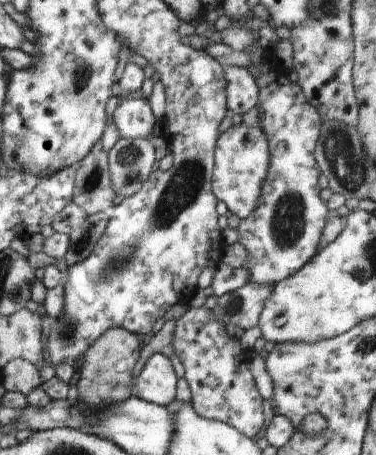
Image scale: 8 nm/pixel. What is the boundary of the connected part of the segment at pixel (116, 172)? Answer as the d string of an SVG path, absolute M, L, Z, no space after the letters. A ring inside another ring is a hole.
M119 138L107 152L109 179L115 195L135 195L155 167L155 147L150 138Z

